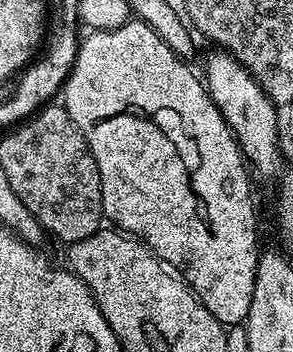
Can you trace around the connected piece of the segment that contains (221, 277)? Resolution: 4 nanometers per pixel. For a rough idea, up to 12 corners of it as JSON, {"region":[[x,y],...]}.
{"region":[[148,24],[60,91],[102,213],[223,327],[252,308],[251,171]]}

